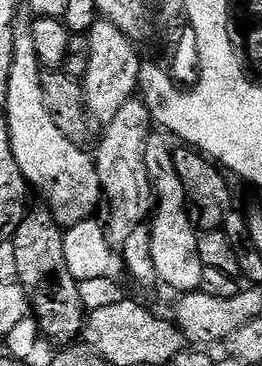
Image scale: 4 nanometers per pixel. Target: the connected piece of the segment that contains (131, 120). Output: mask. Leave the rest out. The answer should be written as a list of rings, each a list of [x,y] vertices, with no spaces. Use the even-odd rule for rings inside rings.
[[[132,98],[117,110],[117,115],[102,129],[99,149],[94,149],[93,159],[99,185],[103,191],[102,203],[107,204],[107,220],[112,237],[126,237],[138,227],[146,225],[153,212],[153,181],[145,170],[145,146],[153,132],[151,112],[142,98]]]

